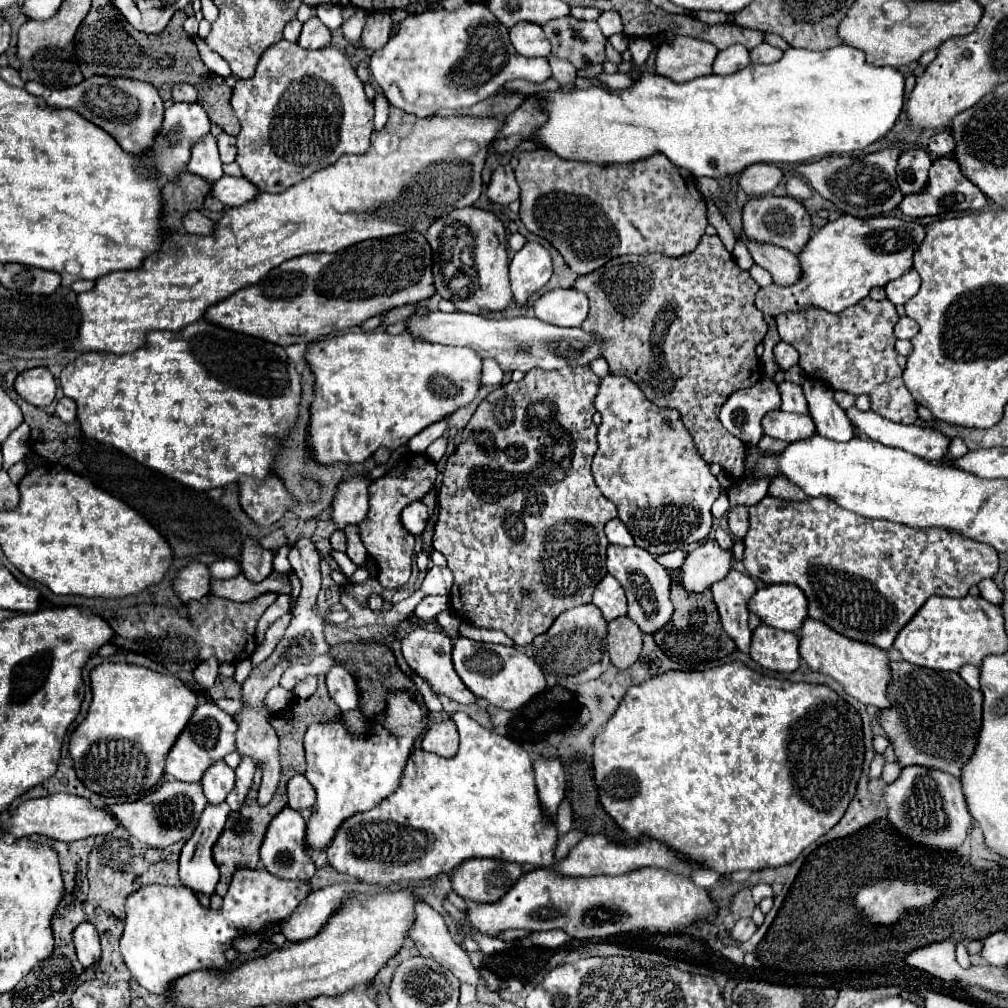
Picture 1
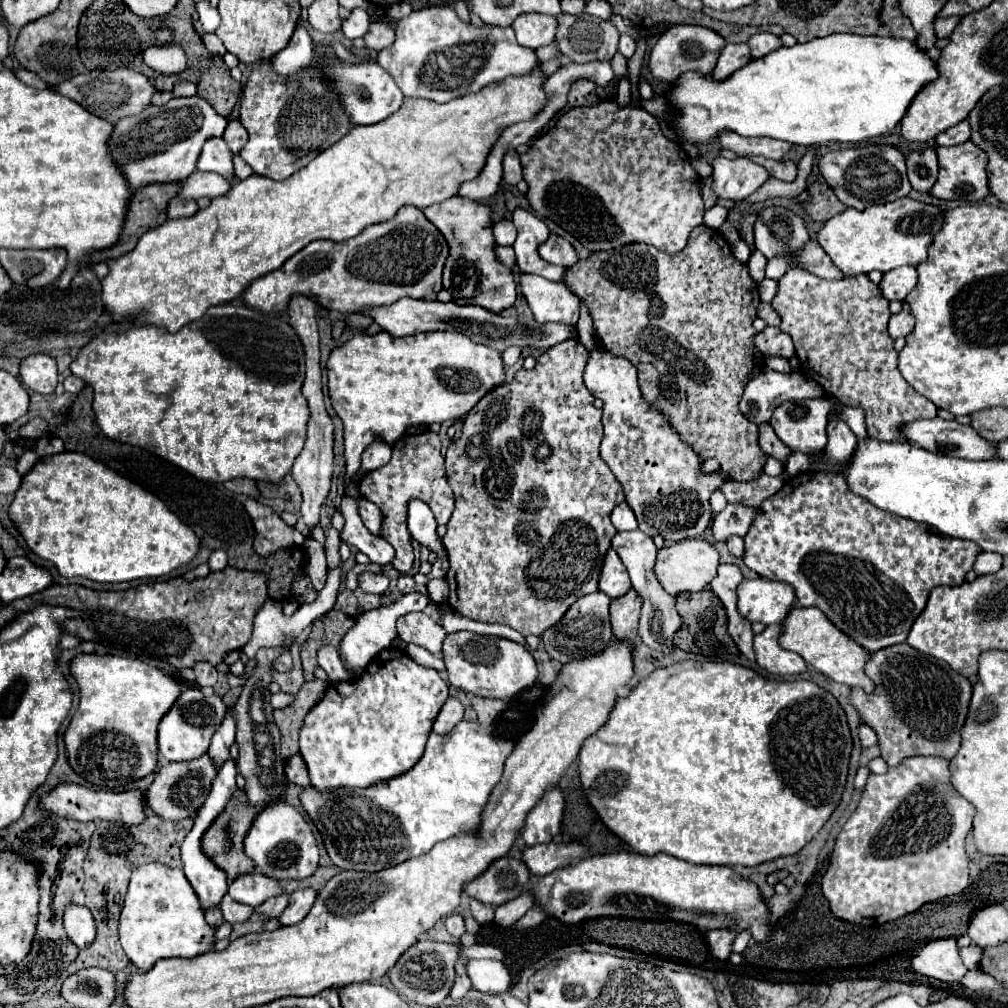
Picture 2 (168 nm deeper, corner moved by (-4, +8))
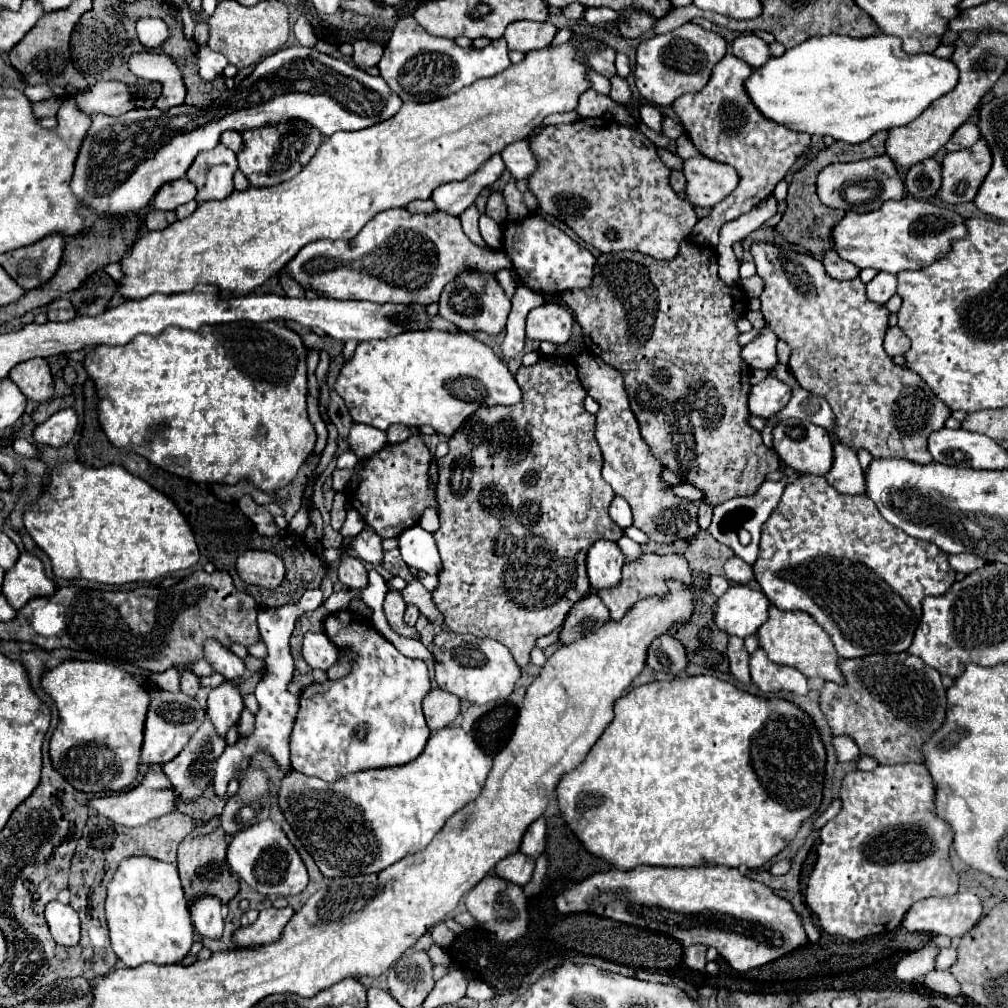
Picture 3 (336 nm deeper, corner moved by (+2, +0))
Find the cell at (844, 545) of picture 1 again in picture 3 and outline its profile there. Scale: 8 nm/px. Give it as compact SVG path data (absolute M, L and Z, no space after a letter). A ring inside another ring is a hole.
M799 475L793 483L789 483L783 491L783 497L779 501L779 505L773 509L771 517L763 523L761 529L761 543L759 543L759 557L753 565L755 571L755 579L759 581L763 593L769 597L769 601L785 611L805 611L809 613L833 639L833 645L837 649L837 653L843 659L853 659L853 657L865 657L871 653L901 653L907 651L915 629L921 621L921 601L929 595L943 595L955 581L955 571L951 569L945 551L937 549L937 545L933 543L925 543L925 541L917 541L913 537L909 537L907 533L901 533L901 529L889 525L879 509L875 507L875 503L869 497L847 497L841 495L839 491L835 491L825 477L813 477L813 475Z

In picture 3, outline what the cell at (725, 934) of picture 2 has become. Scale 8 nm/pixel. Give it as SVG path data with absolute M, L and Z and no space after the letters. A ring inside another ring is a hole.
M691 945L691 947L687 947L685 953L683 953L683 963L685 963L689 969L695 969L695 971L705 969L705 963L707 963L705 951L707 951L705 945Z

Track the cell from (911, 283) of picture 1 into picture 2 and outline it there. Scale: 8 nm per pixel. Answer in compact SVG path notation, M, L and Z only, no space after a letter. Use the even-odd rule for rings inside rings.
M897 267L883 275L879 289L889 301L903 301L911 289L917 285L917 269L915 267Z

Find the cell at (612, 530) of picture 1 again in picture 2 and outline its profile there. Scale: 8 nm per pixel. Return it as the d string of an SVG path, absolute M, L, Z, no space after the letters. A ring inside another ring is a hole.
M625 501L613 509L611 523L615 525L617 531L633 531L637 527L637 519Z

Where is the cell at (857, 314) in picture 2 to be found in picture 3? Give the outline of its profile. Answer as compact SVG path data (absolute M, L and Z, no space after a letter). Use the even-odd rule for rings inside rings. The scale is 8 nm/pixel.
M753 243L751 253L755 257L757 275L763 277L761 313L779 339L787 341L791 347L789 369L799 381L799 385L815 395L827 399L835 415L835 431L839 443L851 447L853 451L867 449L875 459L909 459L913 463L931 463L933 457L927 449L929 433L943 429L951 409L921 381L913 375L911 369L895 365L893 359L883 349L883 337L887 331L889 309L867 299L863 281L837 281L825 273L821 261L789 251L779 249L769 243Z

